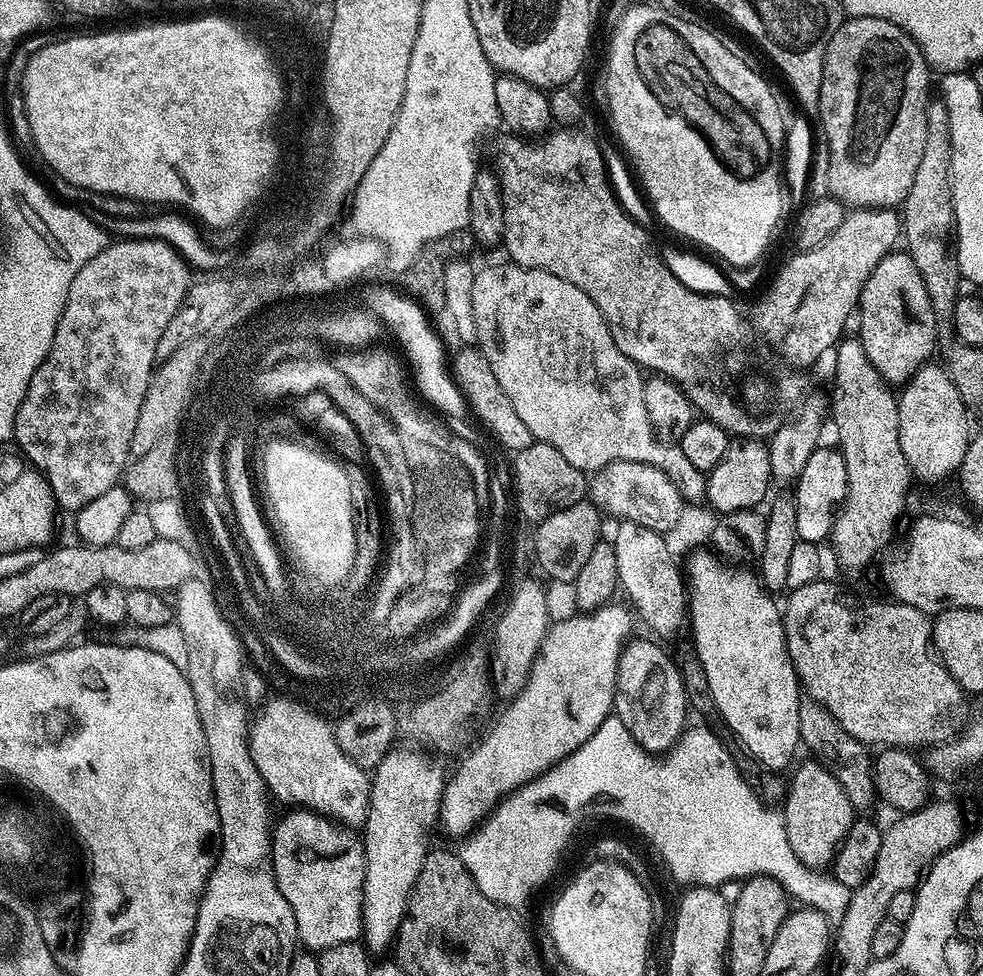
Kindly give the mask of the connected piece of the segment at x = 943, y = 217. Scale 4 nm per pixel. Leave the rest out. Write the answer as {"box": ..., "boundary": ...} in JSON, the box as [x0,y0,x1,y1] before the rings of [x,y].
{"box":[902,102,962,322],"boundary":[[[932,102],[926,110],[926,147],[922,149],[914,182],[902,205],[902,240],[903,243],[908,243],[906,251],[918,266],[926,294],[930,294],[932,309],[940,322],[951,321],[956,299],[962,295],[962,277],[956,261],[955,231],[956,215],[950,174],[950,128],[944,104]]]}

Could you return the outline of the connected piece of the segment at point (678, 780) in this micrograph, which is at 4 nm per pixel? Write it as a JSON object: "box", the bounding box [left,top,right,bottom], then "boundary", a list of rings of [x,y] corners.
{"box":[458,714,852,926],"boundary":[[[610,714],[602,722],[602,726],[598,726],[598,730],[594,730],[594,734],[590,734],[590,738],[586,742],[582,742],[582,746],[578,750],[574,750],[574,754],[570,754],[562,762],[558,762],[550,770],[546,770],[538,778],[534,778],[526,786],[522,786],[517,792],[512,792],[505,796],[491,812],[488,813],[486,819],[463,841],[464,849],[459,849],[458,855],[460,861],[466,866],[466,870],[470,870],[470,874],[474,878],[474,882],[478,882],[478,890],[482,890],[482,894],[486,894],[486,898],[490,898],[494,902],[498,902],[502,906],[513,910],[520,910],[520,907],[527,902],[532,896],[535,888],[540,888],[552,876],[552,871],[556,868],[556,863],[560,860],[560,855],[564,852],[564,847],[568,844],[568,839],[572,836],[572,831],[579,826],[584,820],[584,811],[592,804],[592,812],[596,816],[613,816],[616,820],[621,820],[624,824],[629,824],[634,831],[640,836],[645,836],[652,843],[654,851],[660,855],[662,863],[668,867],[668,872],[683,886],[703,886],[705,888],[716,888],[724,886],[727,880],[732,880],[735,876],[741,878],[749,878],[753,876],[770,876],[780,883],[793,901],[799,902],[801,905],[809,908],[816,908],[827,918],[829,925],[839,926],[842,918],[846,914],[846,908],[850,906],[852,898],[852,889],[842,886],[842,882],[838,882],[835,876],[827,871],[816,871],[807,868],[798,858],[798,854],[794,854],[794,850],[790,850],[790,838],[786,838],[786,826],[784,825],[783,815],[779,811],[776,812],[772,808],[764,808],[765,801],[754,791],[750,785],[744,781],[744,776],[740,773],[740,768],[736,765],[734,757],[728,753],[728,748],[724,744],[720,744],[720,740],[708,728],[691,728],[685,727],[679,739],[670,749],[663,754],[653,754],[643,748],[630,732],[626,730],[622,722],[616,715]]]}

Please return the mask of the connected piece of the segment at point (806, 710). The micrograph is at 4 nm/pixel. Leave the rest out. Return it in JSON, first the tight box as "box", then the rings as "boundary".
{"box":[798,699,877,809],"boundary":[[[801,699],[798,710],[798,730],[800,731],[800,744],[808,747],[813,752],[815,759],[830,774],[838,780],[838,786],[846,790],[846,798],[850,798],[853,809],[868,808],[872,803],[877,803],[876,783],[872,777],[873,757],[869,749],[858,738],[854,738],[816,700]]]}

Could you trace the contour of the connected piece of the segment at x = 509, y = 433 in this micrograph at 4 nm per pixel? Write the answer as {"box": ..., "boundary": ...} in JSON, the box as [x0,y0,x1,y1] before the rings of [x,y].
{"box":[450,346,534,454],"boundary":[[[460,346],[456,357],[451,357],[450,371],[460,393],[464,395],[465,405],[496,435],[496,440],[504,448],[509,448],[512,454],[521,452],[526,446],[534,442],[526,422],[522,422],[518,410],[514,410],[514,402],[506,398],[502,386],[498,386],[498,378],[494,378],[494,370],[490,370],[490,362],[480,353],[479,347]]]}

